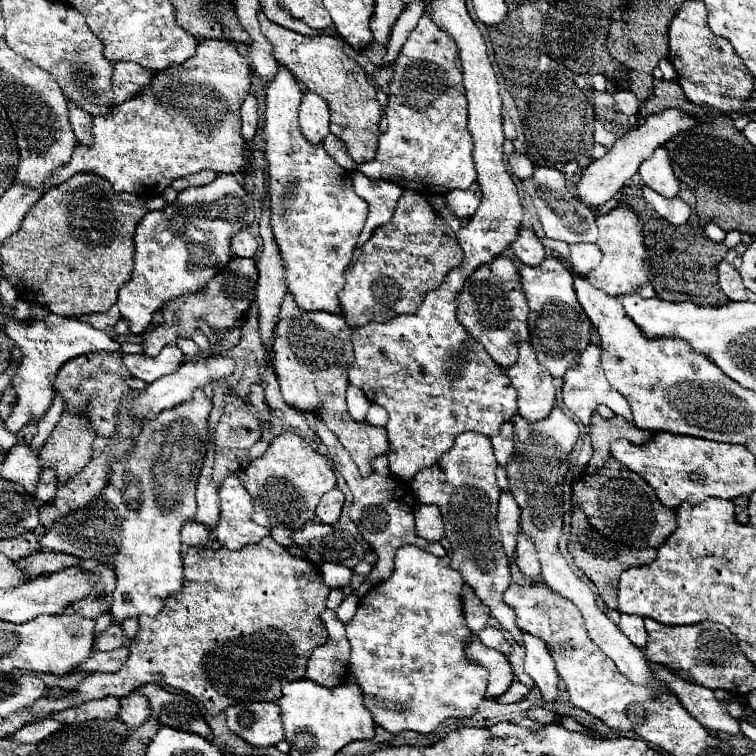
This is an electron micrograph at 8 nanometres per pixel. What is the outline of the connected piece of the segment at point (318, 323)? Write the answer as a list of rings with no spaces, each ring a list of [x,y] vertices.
[[[286,293],[280,305],[280,313],[278,313],[278,323],[274,329],[274,345],[272,345],[272,363],[274,363],[274,371],[282,389],[282,395],[286,399],[288,405],[292,405],[294,409],[302,411],[302,413],[312,413],[316,405],[320,405],[320,419],[324,421],[324,425],[328,425],[328,429],[332,433],[336,433],[338,441],[350,451],[352,459],[356,461],[360,475],[368,477],[370,475],[370,461],[378,455],[386,455],[388,453],[388,437],[386,437],[386,429],[384,427],[372,427],[368,423],[356,423],[350,419],[350,413],[346,411],[346,387],[348,387],[348,367],[350,363],[346,361],[346,353],[352,353],[352,337],[350,337],[352,329],[348,329],[348,325],[344,325],[344,317],[334,315],[334,313],[326,313],[326,311],[304,311],[296,305],[292,293]]]

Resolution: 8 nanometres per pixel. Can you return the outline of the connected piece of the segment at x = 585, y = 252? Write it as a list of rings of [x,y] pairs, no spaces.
[[[574,243],[570,245],[570,269],[578,277],[586,277],[590,271],[600,265],[602,253],[594,243]]]

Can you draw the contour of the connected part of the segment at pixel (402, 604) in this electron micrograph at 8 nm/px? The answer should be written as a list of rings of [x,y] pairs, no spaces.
[[[408,545],[396,553],[392,577],[374,585],[362,597],[354,619],[346,625],[352,645],[350,667],[364,691],[364,705],[376,725],[386,731],[400,733],[410,729],[416,733],[432,733],[448,717],[472,717],[484,699],[488,671],[472,665],[464,657],[470,629],[462,615],[462,585],[460,573],[450,567],[450,557],[434,557]]]

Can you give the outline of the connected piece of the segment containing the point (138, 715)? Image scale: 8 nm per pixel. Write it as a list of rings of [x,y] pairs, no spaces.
[[[130,693],[120,699],[120,719],[130,729],[140,727],[150,715],[152,713],[150,713],[150,705],[148,705],[148,697],[144,697],[140,693]]]

